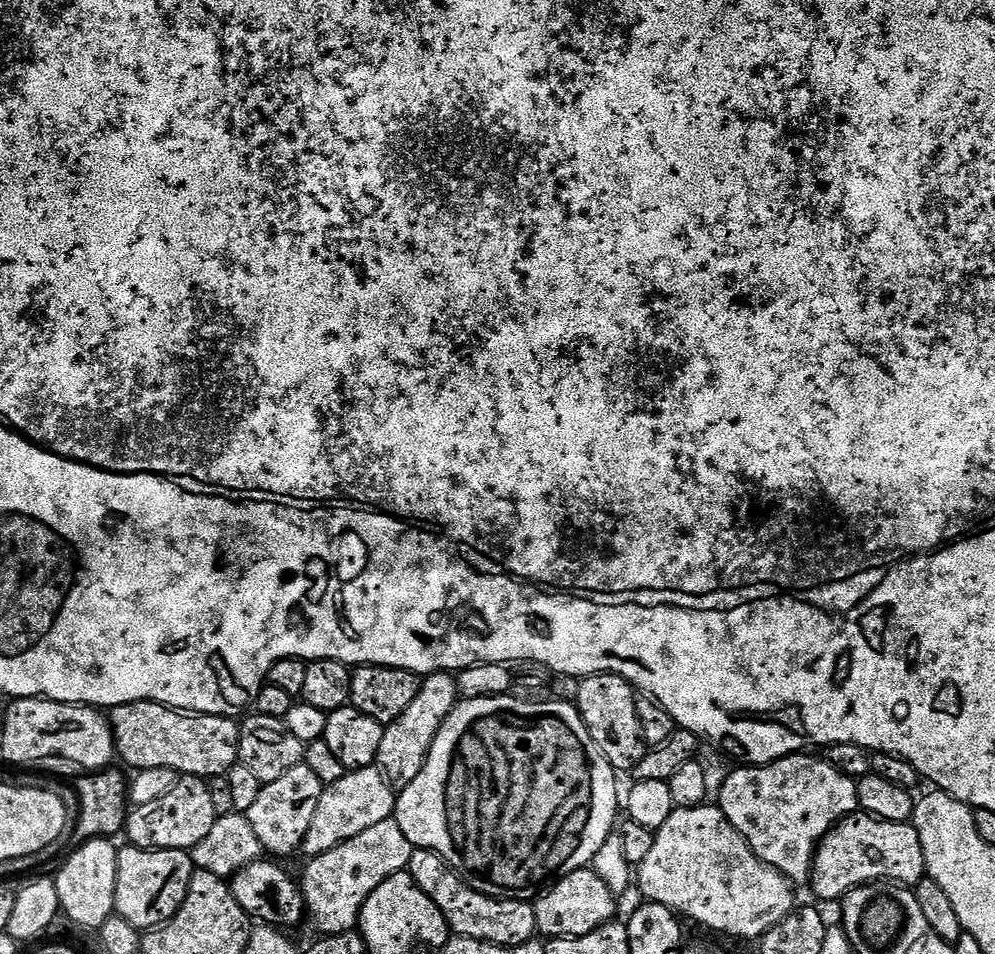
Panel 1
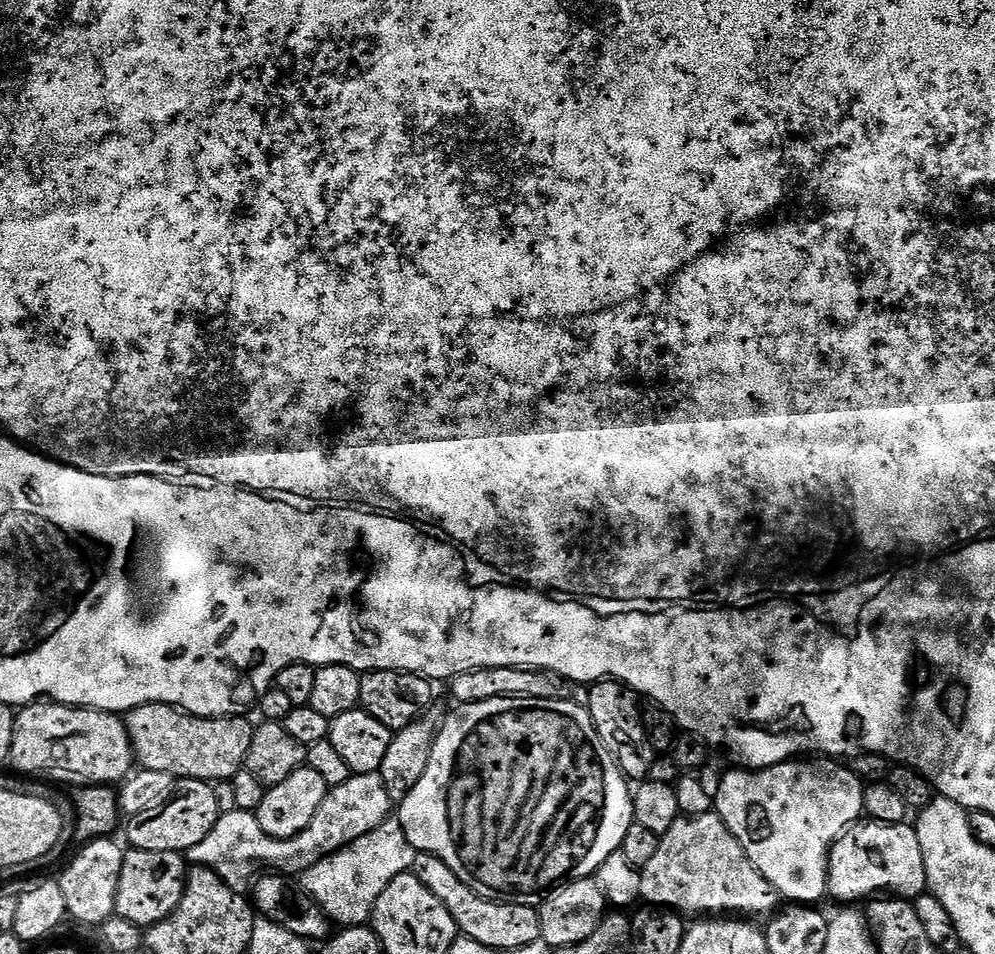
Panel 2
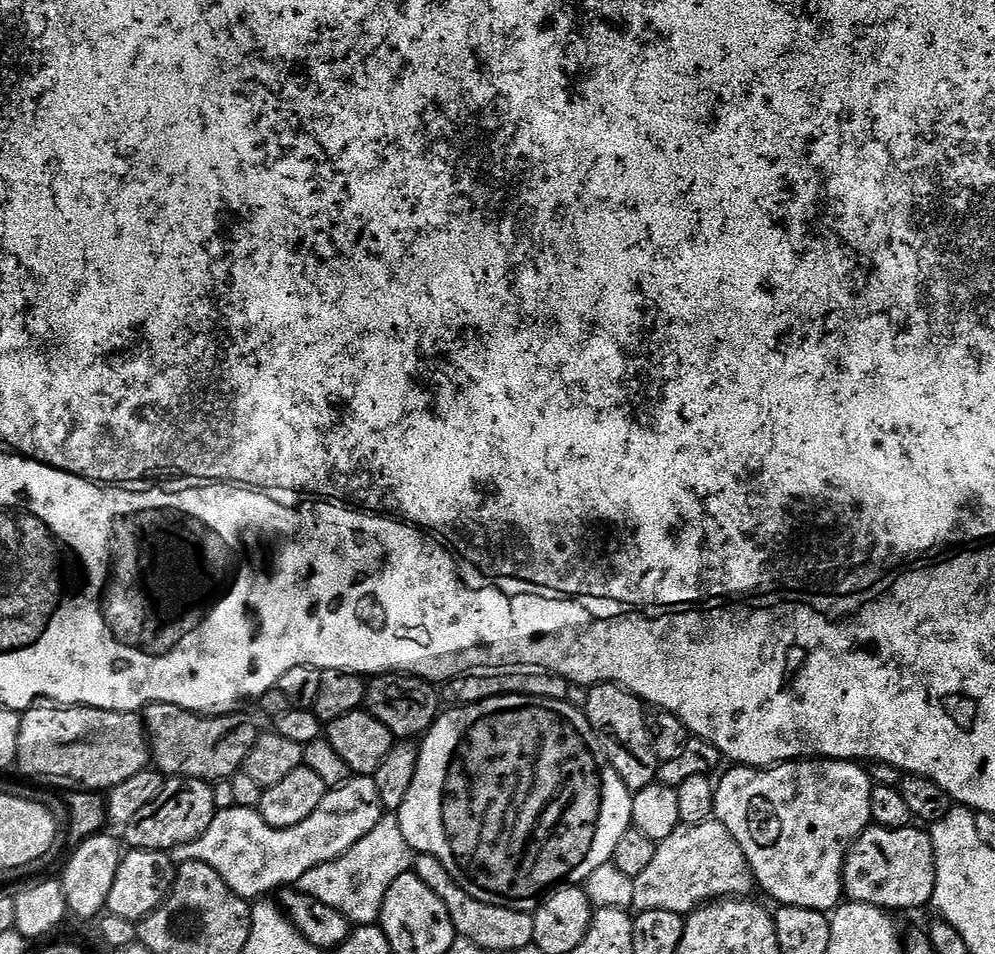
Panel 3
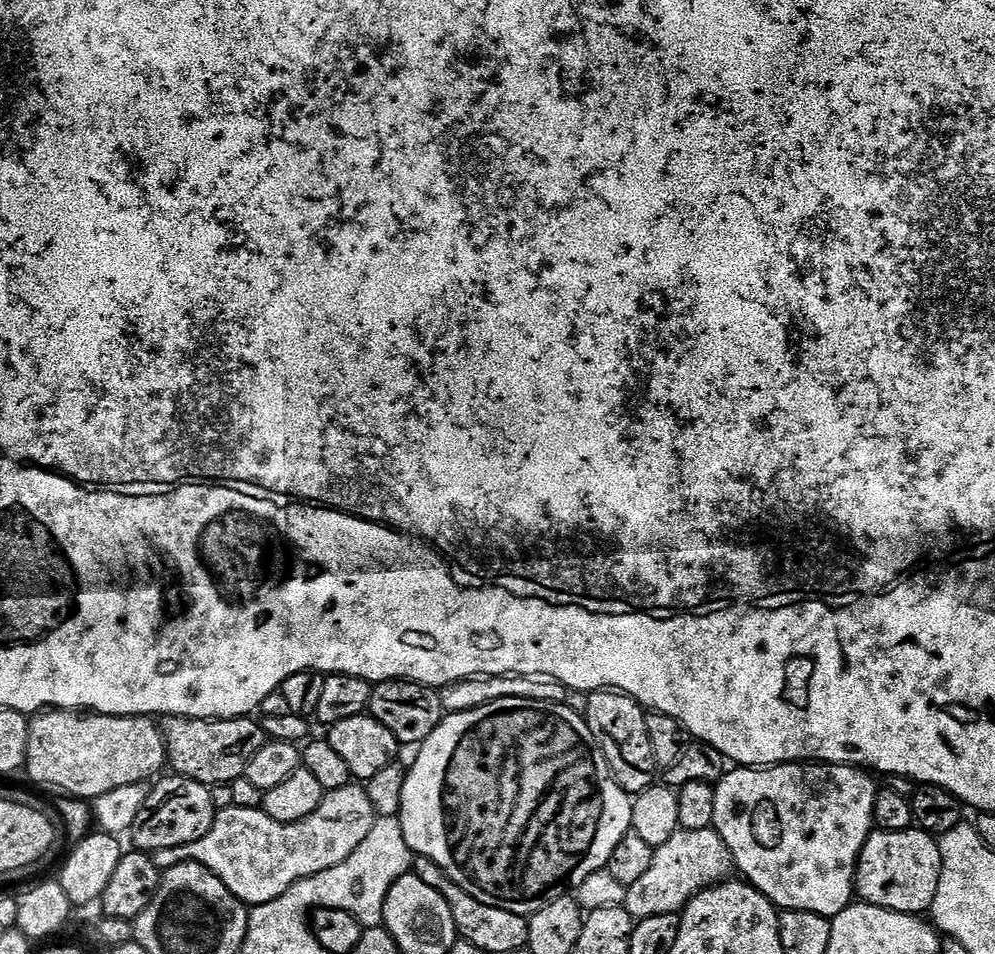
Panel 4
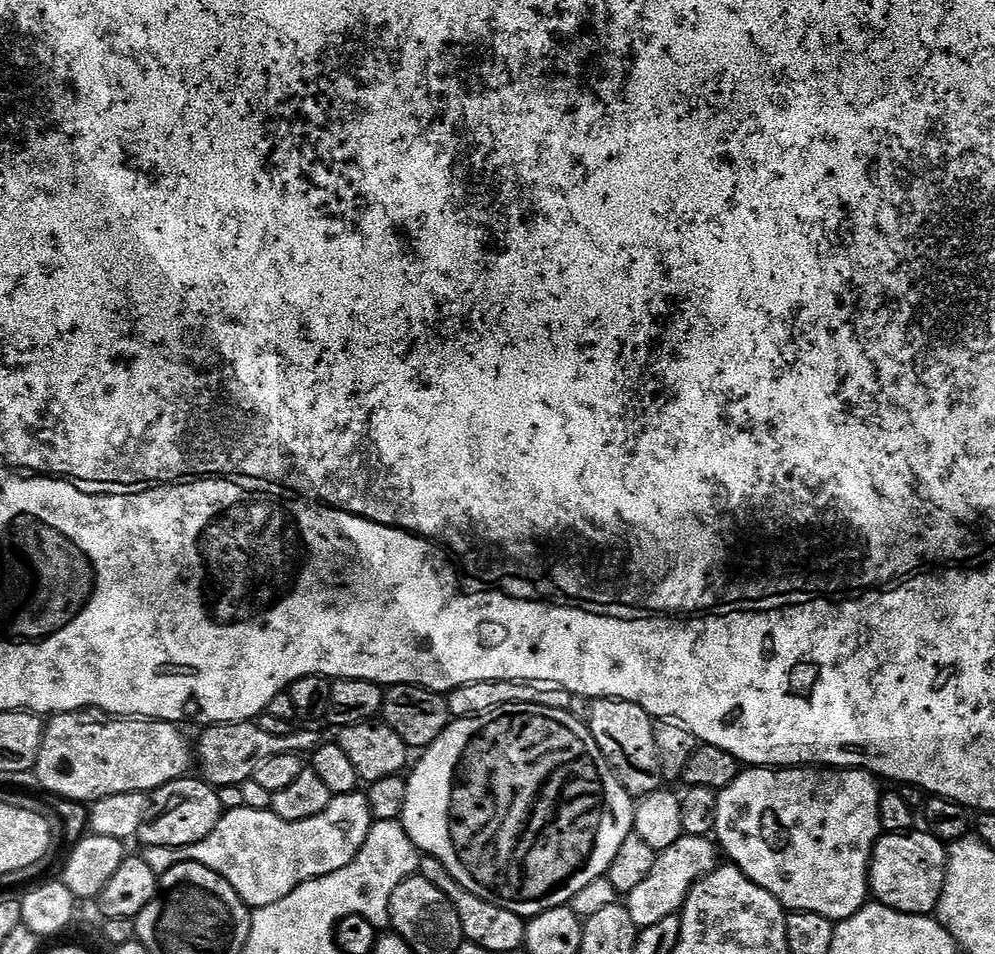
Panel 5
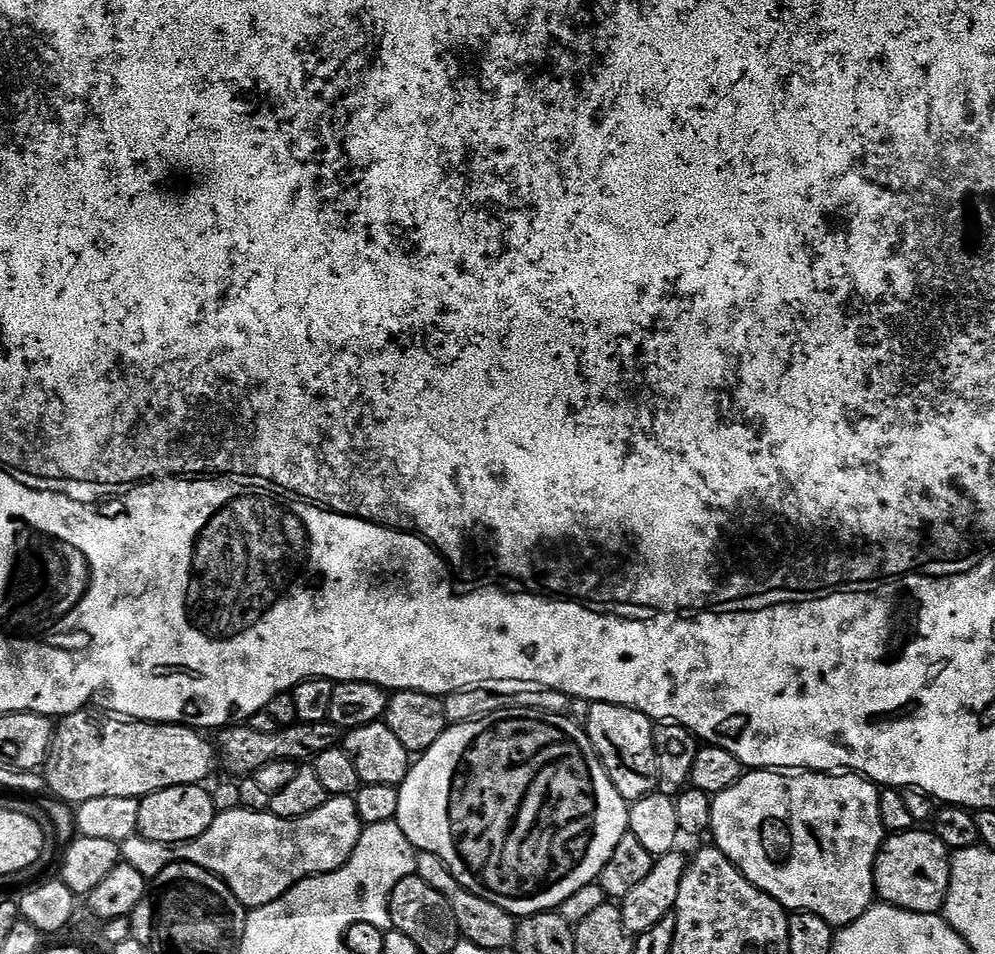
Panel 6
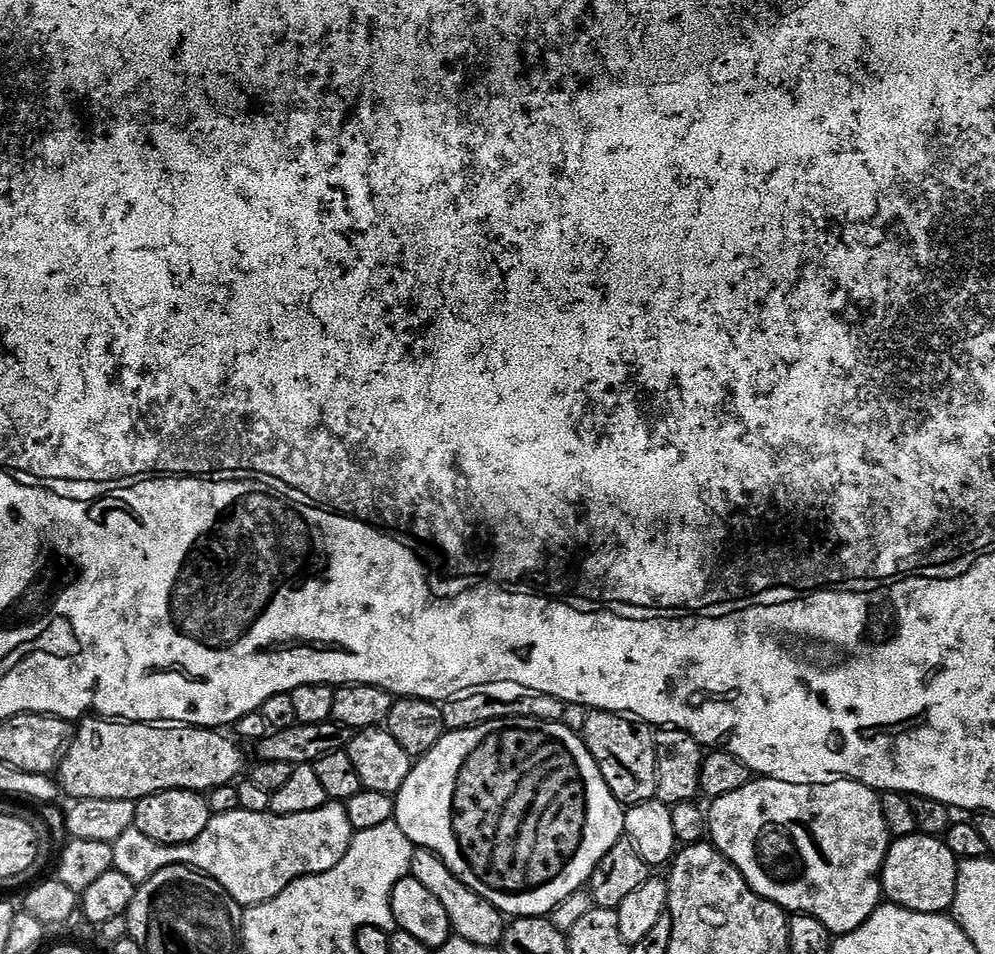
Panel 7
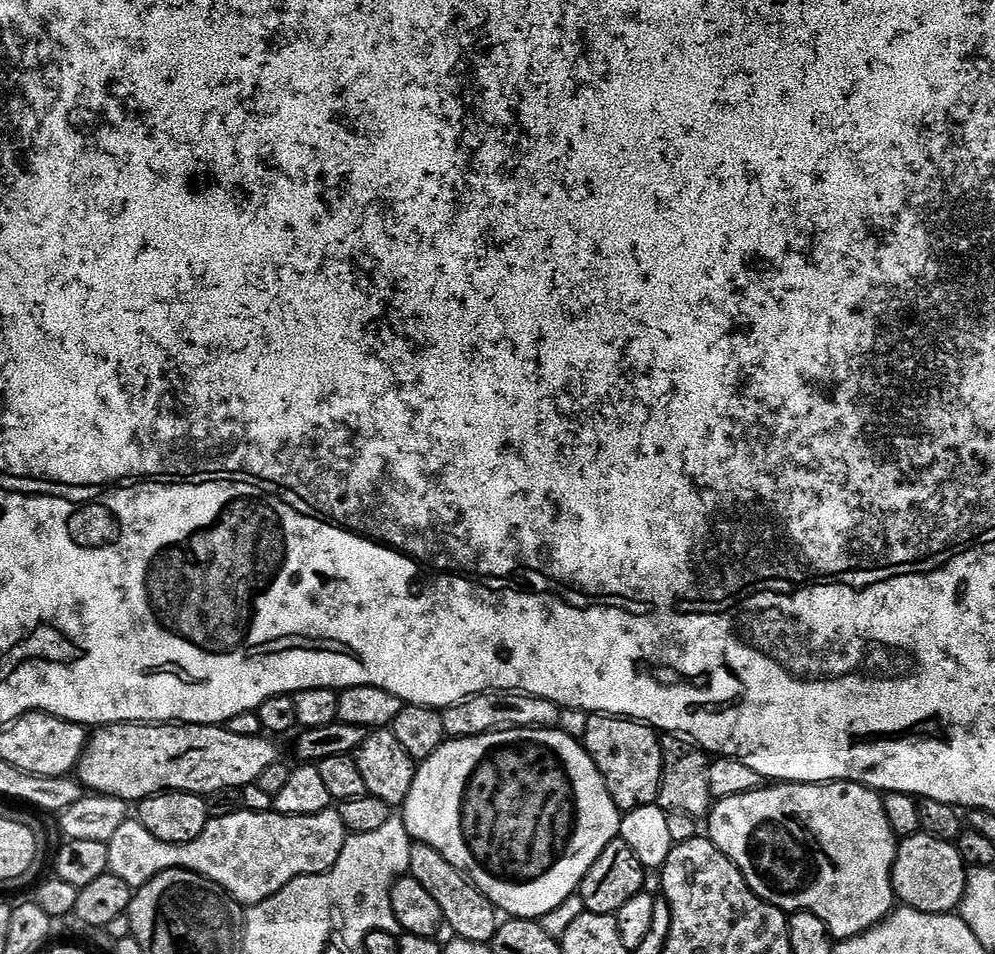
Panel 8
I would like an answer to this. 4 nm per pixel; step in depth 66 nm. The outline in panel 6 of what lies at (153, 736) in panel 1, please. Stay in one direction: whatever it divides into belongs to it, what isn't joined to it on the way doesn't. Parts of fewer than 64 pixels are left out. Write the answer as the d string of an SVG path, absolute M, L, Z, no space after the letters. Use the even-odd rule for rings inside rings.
M322 722L291 724L288 728L277 727L274 734L261 734L247 726L229 726L219 733L218 752L222 757L222 768L228 772L242 772L240 774L255 774L266 762L311 762L318 754L337 747L342 740L341 729L336 725Z

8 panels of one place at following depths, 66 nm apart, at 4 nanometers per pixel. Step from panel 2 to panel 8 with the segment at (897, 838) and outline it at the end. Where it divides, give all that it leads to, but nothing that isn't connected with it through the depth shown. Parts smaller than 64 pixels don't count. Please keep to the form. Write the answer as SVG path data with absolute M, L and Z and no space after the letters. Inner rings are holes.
M927 834L905 836L896 850L892 888L901 905L930 914L952 914L959 909L964 897L969 871L953 841L939 840Z

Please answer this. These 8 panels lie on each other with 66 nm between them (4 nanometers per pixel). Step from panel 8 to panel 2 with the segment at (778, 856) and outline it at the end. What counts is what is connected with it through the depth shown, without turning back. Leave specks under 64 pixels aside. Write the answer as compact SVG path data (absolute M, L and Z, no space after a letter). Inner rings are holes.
M793 758L791 760L785 760L782 764L775 764L772 768L761 768L759 770L736 770L740 772L728 772L725 774L724 777L720 780L720 789L715 789L714 792L714 812L720 816L722 822L726 824L726 826L729 828L730 834L734 836L738 840L738 842L741 844L742 850L745 851L746 855L749 856L750 862L753 863L753 866L757 869L757 871L760 872L762 878L766 880L770 884L770 886L773 887L774 891L779 893L781 897L785 901L788 902L795 902L797 905L800 906L816 906L819 905L821 902L820 899L825 899L825 897L828 896L828 855L830 854L830 850L833 848L833 846L836 844L836 840L838 837L844 835L845 832L848 831L849 828L852 827L853 824L857 823L861 819L861 817L864 816L864 789L866 787L866 784L864 781L860 780L859 777L855 775L849 768L849 765L844 762L837 762L835 759L832 758Z

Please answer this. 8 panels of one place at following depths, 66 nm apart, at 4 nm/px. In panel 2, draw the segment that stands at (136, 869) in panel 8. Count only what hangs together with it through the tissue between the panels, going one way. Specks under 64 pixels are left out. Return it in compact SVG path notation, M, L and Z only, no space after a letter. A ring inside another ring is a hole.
M353 774L346 782L342 782L342 786L329 791L318 806L318 814L310 818L310 826L288 840L279 840L266 834L266 830L258 826L251 811L234 811L221 815L210 834L206 834L206 838L202 838L202 842L198 842L198 846L190 849L186 856L193 865L212 868L233 886L247 885L261 870L271 870L276 874L302 874L322 857L332 856L350 842L362 838L362 834L377 828L383 820L389 819L391 812L388 811L391 808L393 811L394 801L388 796L384 780L379 774Z

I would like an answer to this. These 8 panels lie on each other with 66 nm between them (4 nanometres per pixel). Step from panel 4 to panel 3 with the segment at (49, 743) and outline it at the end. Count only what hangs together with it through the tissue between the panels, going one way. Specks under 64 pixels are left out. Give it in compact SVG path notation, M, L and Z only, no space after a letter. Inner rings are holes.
M33 706L21 715L15 767L28 776L65 776L88 790L111 790L149 764L150 741L139 715L79 706Z

